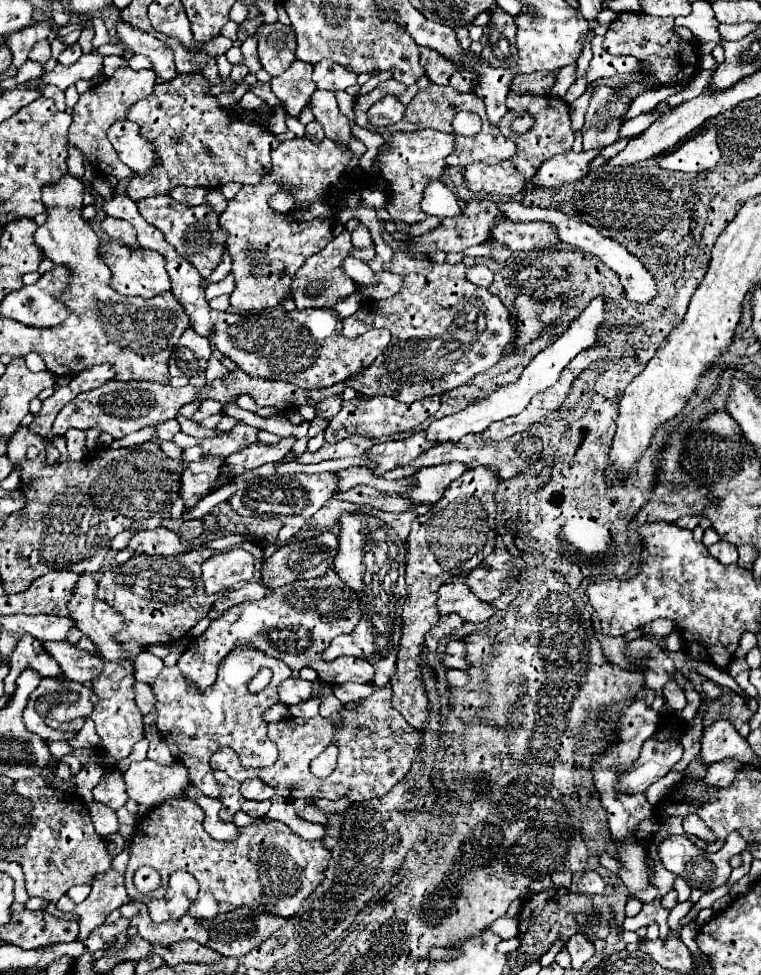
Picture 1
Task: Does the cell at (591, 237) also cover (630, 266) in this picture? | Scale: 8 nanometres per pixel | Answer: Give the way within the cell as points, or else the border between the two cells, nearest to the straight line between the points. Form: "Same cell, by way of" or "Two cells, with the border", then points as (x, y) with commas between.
Same cell, by way of (611, 253)

